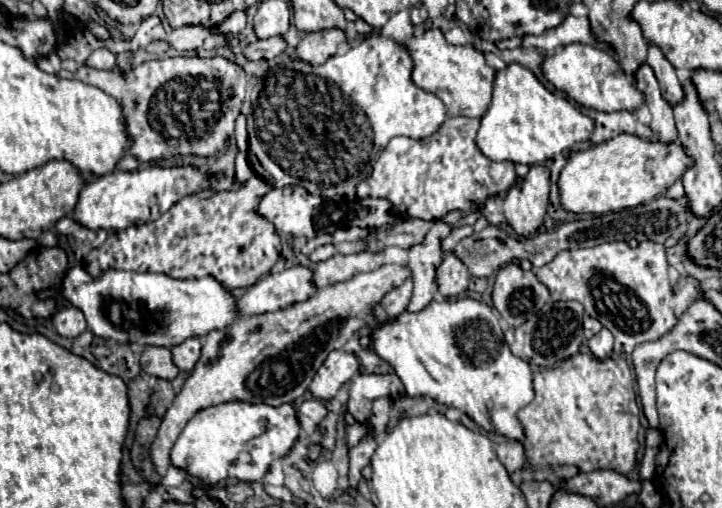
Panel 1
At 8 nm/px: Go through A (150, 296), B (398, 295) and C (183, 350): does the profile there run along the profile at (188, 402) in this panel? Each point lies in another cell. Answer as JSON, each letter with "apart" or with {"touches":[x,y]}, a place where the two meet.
{"A":{"touches":[222,327]},"B":{"touches":[393,289]},"C":{"touches":[199,356]}}

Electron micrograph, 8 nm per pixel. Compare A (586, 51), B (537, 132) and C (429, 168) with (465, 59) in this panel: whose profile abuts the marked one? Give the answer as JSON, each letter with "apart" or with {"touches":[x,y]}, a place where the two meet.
{"A":"apart","B":{"touches":[491,96]},"C":{"touches":[464,115]}}

